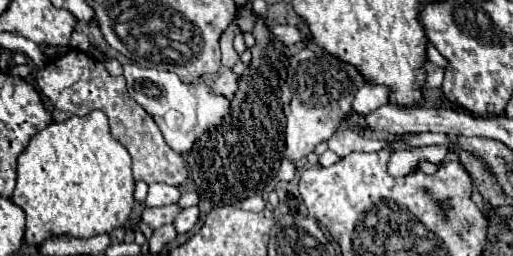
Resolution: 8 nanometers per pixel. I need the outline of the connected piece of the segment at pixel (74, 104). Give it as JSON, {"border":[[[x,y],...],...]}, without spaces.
{"border":[[[71,49],[63,57],[49,61],[47,67],[37,73],[37,85],[53,103],[55,121],[65,121],[71,115],[87,115],[95,109],[103,111],[109,117],[111,135],[129,151],[133,159],[135,181],[143,179],[145,183],[161,181],[167,185],[179,185],[189,175],[183,157],[169,149],[151,115],[147,115],[143,107],[139,107],[139,103],[131,99],[125,87],[125,79],[109,75],[101,59]]]}

